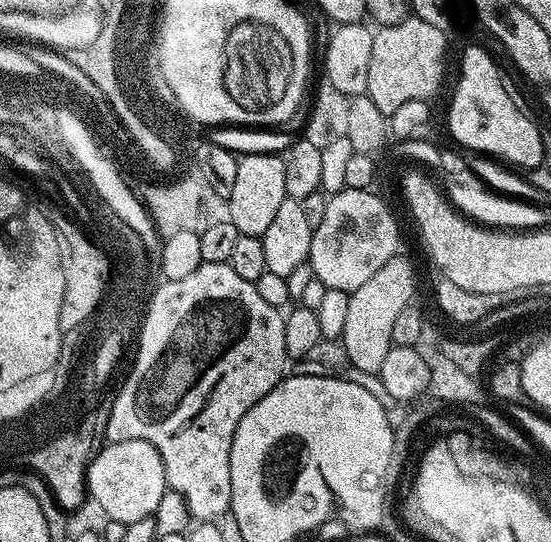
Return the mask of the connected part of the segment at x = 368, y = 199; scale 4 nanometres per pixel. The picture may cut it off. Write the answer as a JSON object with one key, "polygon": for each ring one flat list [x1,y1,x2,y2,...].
{"polygon":[[340,188,327,199,322,224,312,231,307,265,312,266,311,273,330,290,351,292,362,288,401,249,400,226,391,208,372,193,371,189]]}

